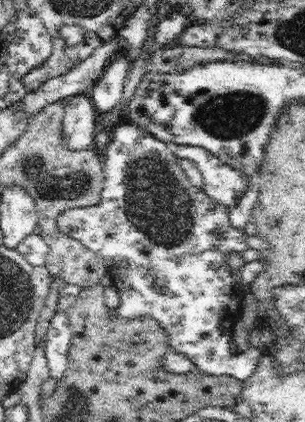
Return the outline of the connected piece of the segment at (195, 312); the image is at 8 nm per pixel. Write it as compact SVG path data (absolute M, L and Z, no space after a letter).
M135 123L115 125L106 148L99 203L59 213L57 228L95 252L106 264L120 299L119 307L111 311L111 316L119 320L153 318L163 327L174 351L185 355L202 374L229 375L241 382L247 380L255 372L263 353L253 347L244 353L234 350L232 336L241 317L244 292L233 280L225 256L231 251L248 249L245 232L232 227L228 209L195 187L181 169L178 155L146 129Z

